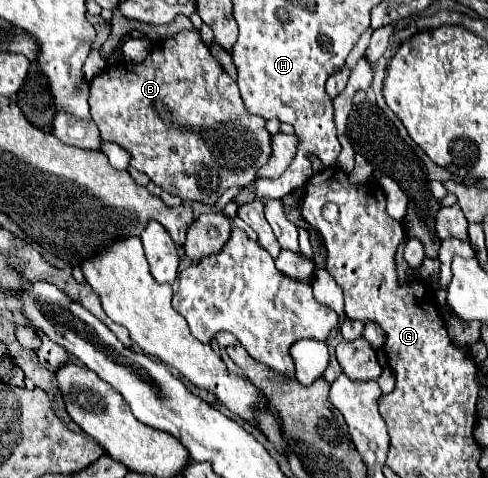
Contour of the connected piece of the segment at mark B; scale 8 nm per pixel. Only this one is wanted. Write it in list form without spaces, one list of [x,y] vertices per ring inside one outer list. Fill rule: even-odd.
[[[184,30],[184,32],[180,32],[180,34],[176,34],[176,36],[168,38],[168,40],[162,40],[158,44],[154,44],[154,48],[150,50],[148,58],[142,64],[122,62],[120,66],[108,68],[102,74],[98,74],[90,82],[90,108],[92,108],[92,118],[94,118],[94,122],[96,122],[98,130],[100,130],[100,136],[104,140],[110,140],[110,142],[116,142],[116,144],[124,146],[132,154],[132,162],[130,162],[132,168],[144,172],[164,192],[174,194],[174,196],[180,196],[184,202],[202,202],[202,204],[214,206],[218,202],[218,196],[222,196],[222,192],[226,192],[226,188],[232,188],[232,186],[244,188],[244,186],[248,186],[254,180],[258,168],[262,168],[268,162],[270,152],[272,152],[270,150],[270,134],[266,130],[266,120],[262,116],[250,114],[244,108],[236,80],[232,80],[226,74],[226,70],[220,66],[220,62],[210,54],[210,48],[204,42],[200,42],[200,36],[196,32],[190,32],[190,30]]]

